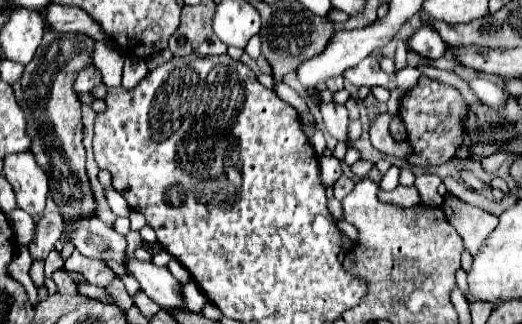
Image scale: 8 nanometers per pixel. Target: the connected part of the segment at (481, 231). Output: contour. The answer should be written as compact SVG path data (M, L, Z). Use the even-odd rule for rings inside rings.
M459 198L443 202L443 210L447 214L447 220L463 238L465 250L475 258L479 254L479 248L483 248L487 236L495 230L497 218L487 210L471 206Z

